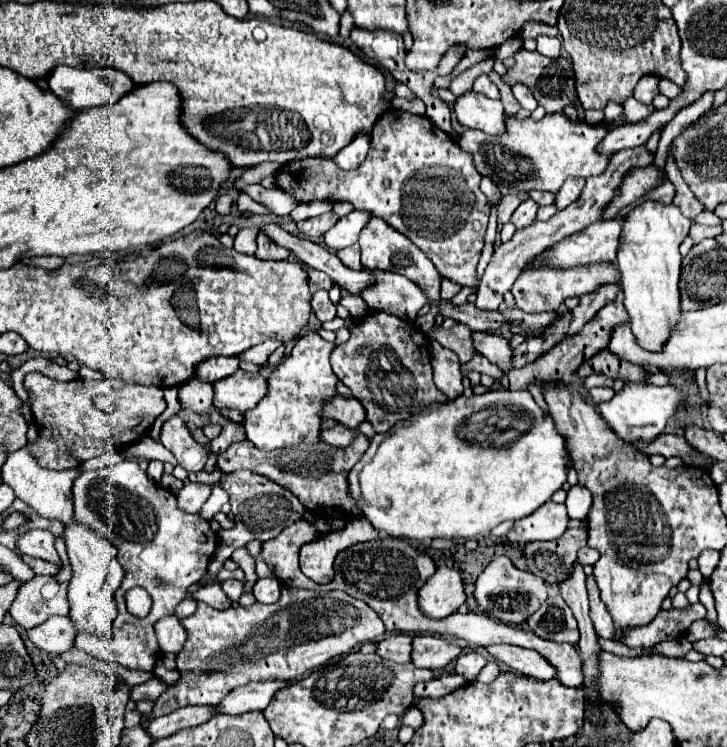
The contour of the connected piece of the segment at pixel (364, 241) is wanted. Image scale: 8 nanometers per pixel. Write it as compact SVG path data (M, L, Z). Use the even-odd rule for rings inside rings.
M374 217L370 221L370 225L366 225L366 229L362 229L360 233L360 247L362 247L362 265L366 269L384 269L390 273L398 273L408 277L410 281L414 281L424 293L428 293L430 301L432 301L432 309L436 311L438 307L438 299L440 299L440 283L442 277L436 271L436 267L430 263L430 259L402 233L398 233L394 227L390 227L386 221L382 221L380 217Z

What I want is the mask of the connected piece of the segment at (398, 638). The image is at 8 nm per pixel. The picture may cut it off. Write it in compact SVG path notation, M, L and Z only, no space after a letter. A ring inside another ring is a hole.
M392 635L382 641L378 641L378 651L382 659L394 661L394 663L410 663L412 653L412 635Z

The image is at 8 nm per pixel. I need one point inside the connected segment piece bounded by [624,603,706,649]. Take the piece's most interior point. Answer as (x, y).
(667, 625)

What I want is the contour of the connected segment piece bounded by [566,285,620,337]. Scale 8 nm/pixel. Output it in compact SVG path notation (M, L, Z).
M606 285L606 289L598 289L598 293L580 297L580 303L572 309L572 321L566 337L574 337L576 333L580 333L580 329L598 313L598 309L610 303L610 299L614 299L618 291L620 285Z

